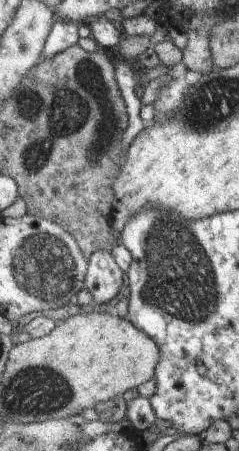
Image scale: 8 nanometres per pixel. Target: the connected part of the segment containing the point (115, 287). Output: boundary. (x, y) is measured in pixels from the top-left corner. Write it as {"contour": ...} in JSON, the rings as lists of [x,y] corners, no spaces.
{"contour":[[[98,250],[90,260],[86,289],[93,297],[93,304],[109,303],[126,287],[125,272],[115,261],[112,252]]]}

